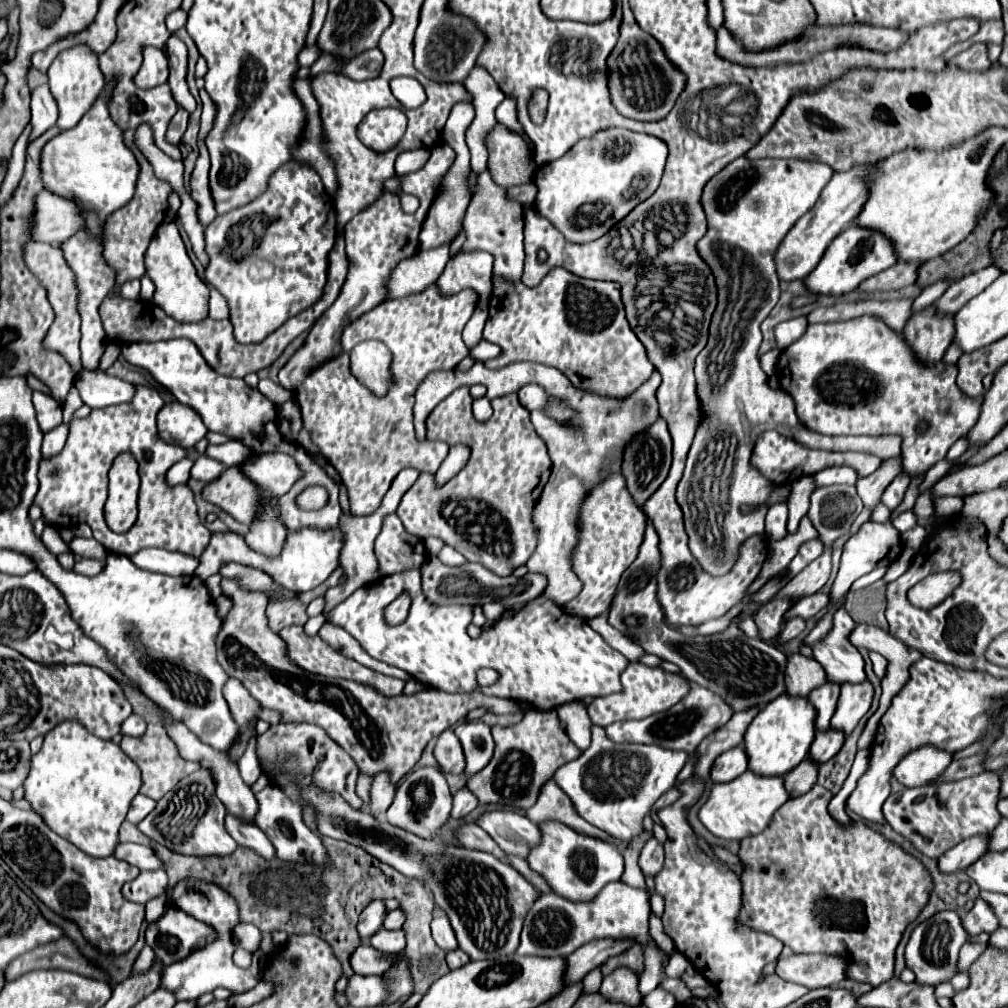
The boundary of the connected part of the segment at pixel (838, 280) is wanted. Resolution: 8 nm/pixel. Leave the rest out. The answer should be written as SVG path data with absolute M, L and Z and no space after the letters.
M848 226L826 248L820 264L804 278L804 286L814 294L840 296L840 294L852 292L854 288L858 288L860 282L890 268L894 262L896 262L896 256L894 256L892 244L886 238L882 238L882 234L872 230L862 230L858 226Z

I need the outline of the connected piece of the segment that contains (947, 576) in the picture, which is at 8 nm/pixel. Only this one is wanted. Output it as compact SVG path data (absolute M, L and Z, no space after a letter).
M940 572L918 582L910 592L908 600L918 608L934 608L944 602L962 584L960 572Z

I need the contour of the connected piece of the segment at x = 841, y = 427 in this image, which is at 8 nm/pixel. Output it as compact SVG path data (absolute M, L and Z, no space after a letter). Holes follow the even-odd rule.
M860 316L846 322L830 324L808 324L804 336L780 352L776 364L776 378L780 382L780 388L794 398L796 416L808 430L826 436L900 434L904 438L904 470L912 478L926 474L938 460L946 458L950 446L960 436L968 434L978 420L982 398L974 400L966 396L956 386L956 374L958 368L948 366L944 362L938 362L936 366L920 364L912 356L904 338L892 332L876 316ZM920 420L926 420L930 428L922 434L916 434L916 426Z

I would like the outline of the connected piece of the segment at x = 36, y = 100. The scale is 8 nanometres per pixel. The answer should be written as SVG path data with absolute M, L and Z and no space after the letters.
M42 84L40 88L32 90L32 136L30 140L34 140L36 136L40 136L42 132L46 132L50 126L56 124L58 120L58 106L56 100L48 88L48 84Z

